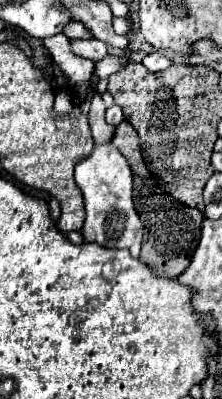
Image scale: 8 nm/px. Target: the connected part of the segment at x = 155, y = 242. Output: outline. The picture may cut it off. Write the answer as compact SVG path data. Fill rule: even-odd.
M127 121L117 125L115 135L113 135L113 143L125 155L125 159L129 161L129 167L133 171L133 201L135 201L135 209L139 213L139 219L143 223L143 247L141 247L139 259L145 265L149 265L155 271L155 275L175 279L181 271L185 271L185 267L189 265L189 259L199 243L203 213L173 199L151 177L151 173L143 161L143 155L141 155L137 131Z

